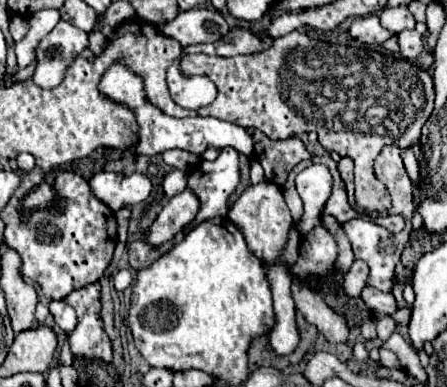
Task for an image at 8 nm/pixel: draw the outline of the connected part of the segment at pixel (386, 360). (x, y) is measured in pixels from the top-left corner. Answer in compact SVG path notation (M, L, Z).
M379 347L378 349L381 351L381 359L379 359L379 363L381 363L383 367L387 367L387 369L397 369L397 367L401 367L401 365L399 365L399 359L397 359L395 353L391 353L391 351L383 349L383 347Z

